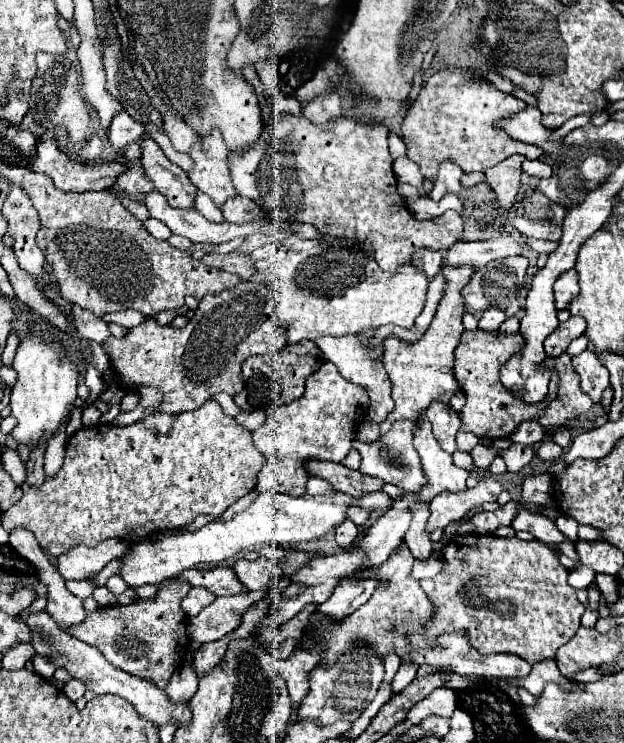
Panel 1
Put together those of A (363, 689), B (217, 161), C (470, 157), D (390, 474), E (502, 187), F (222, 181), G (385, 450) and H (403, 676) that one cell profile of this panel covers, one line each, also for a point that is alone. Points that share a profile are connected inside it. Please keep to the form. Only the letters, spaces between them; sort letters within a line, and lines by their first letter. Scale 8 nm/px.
A
B F
C
D G
E
H

